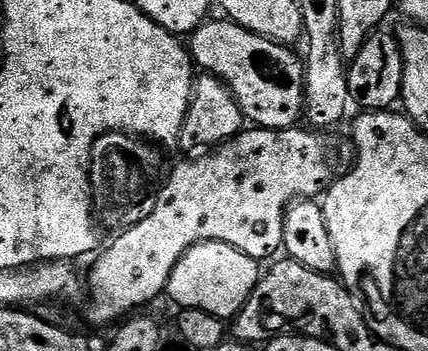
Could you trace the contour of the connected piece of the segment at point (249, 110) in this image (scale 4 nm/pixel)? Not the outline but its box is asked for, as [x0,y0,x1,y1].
[190,18,304,128]

